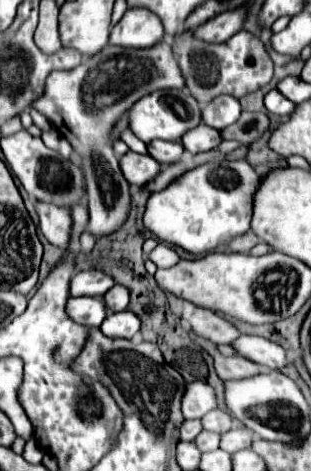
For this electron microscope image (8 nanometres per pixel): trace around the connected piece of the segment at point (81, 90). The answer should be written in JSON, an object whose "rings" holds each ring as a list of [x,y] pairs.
{"rings":[[[161,40],[161,44],[153,44],[153,48],[117,48],[117,46],[113,46],[113,44],[107,44],[97,56],[89,56],[83,64],[79,64],[79,66],[73,68],[73,70],[53,70],[51,76],[45,80],[45,94],[41,94],[41,96],[39,96],[37,100],[33,100],[33,104],[31,104],[31,108],[39,110],[41,114],[45,114],[45,116],[53,122],[53,126],[69,140],[69,144],[73,146],[73,152],[75,152],[77,158],[79,158],[79,164],[81,164],[81,168],[83,168],[83,172],[85,172],[85,180],[87,180],[89,216],[91,216],[89,232],[91,232],[93,236],[105,236],[105,234],[115,232],[115,230],[125,222],[125,218],[127,218],[127,214],[129,214],[129,198],[131,198],[131,194],[129,194],[129,184],[127,184],[127,180],[125,180],[123,174],[121,174],[119,160],[117,160],[117,156],[115,156],[115,152],[113,152],[113,144],[109,144],[109,128],[113,128],[113,120],[117,120],[117,116],[121,116],[121,112],[127,112],[133,102],[137,102],[139,98],[147,96],[149,92],[155,92],[155,90],[159,90],[159,88],[165,90],[165,88],[183,88],[183,86],[185,86],[185,80],[183,80],[183,76],[181,76],[179,66],[175,64],[175,60],[173,60],[173,58],[163,58],[165,54],[171,54],[171,56],[173,56],[173,52],[167,52],[167,50],[171,50],[171,46],[169,46],[165,40]]]}

